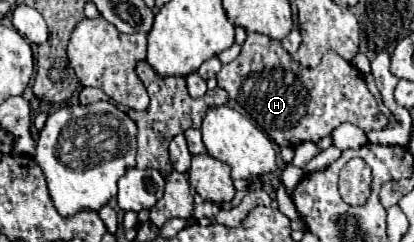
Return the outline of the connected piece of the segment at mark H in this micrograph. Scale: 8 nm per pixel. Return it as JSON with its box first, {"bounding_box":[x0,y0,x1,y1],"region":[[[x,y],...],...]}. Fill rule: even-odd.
{"bounding_box":[216,32,388,146],"region":[[[252,32],[242,44],[240,56],[230,64],[224,64],[216,78],[218,86],[224,88],[228,96],[236,100],[278,146],[298,146],[300,142],[306,141],[317,143],[323,137],[330,136],[333,129],[342,122],[352,122],[366,132],[384,128],[388,124],[388,118],[380,114],[374,96],[366,88],[364,74],[332,50],[322,56],[316,68],[304,68],[290,58],[290,54],[280,46],[278,40]]]}

